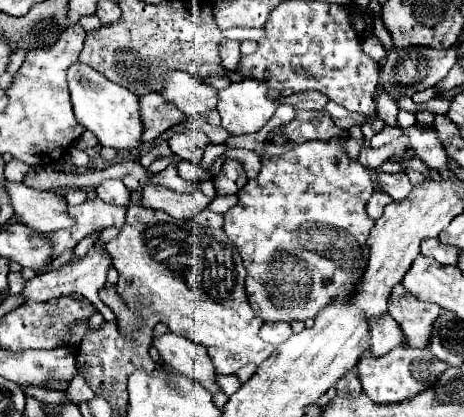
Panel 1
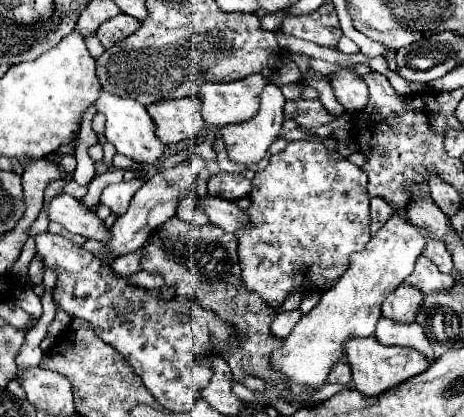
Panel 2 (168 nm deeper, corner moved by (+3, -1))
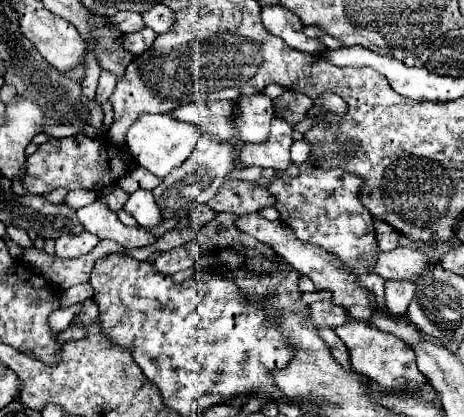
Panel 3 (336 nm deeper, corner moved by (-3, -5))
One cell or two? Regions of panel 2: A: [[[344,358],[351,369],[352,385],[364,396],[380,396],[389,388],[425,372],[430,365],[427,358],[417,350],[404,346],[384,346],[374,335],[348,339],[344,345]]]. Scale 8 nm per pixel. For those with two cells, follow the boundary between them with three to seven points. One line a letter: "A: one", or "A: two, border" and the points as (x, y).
A: one

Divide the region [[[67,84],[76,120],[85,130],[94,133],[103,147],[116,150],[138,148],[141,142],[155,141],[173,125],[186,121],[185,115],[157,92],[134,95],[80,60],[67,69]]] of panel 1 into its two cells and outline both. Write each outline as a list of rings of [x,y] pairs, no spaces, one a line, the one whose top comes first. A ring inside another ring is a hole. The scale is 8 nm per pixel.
[[[80,60],[72,63],[67,69],[67,84],[76,120],[85,130],[96,135],[100,145],[113,147],[116,150],[131,150],[141,145],[143,128],[139,96],[122,85],[113,83]]]
[[[157,92],[139,96],[139,109],[143,128],[141,142],[155,141],[173,125],[186,121],[185,115]]]

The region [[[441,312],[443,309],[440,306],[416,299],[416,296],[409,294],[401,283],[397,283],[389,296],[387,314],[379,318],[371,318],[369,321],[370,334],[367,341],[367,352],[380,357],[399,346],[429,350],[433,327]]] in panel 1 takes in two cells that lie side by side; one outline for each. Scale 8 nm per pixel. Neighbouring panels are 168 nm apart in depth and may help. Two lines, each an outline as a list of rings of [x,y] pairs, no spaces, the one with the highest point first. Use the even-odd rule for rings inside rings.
[[[401,283],[392,288],[387,314],[400,326],[405,347],[429,350],[433,327],[441,312],[440,306],[416,299]]]
[[[389,314],[371,318],[367,352],[375,357],[385,355],[395,347],[403,346],[403,333]]]

